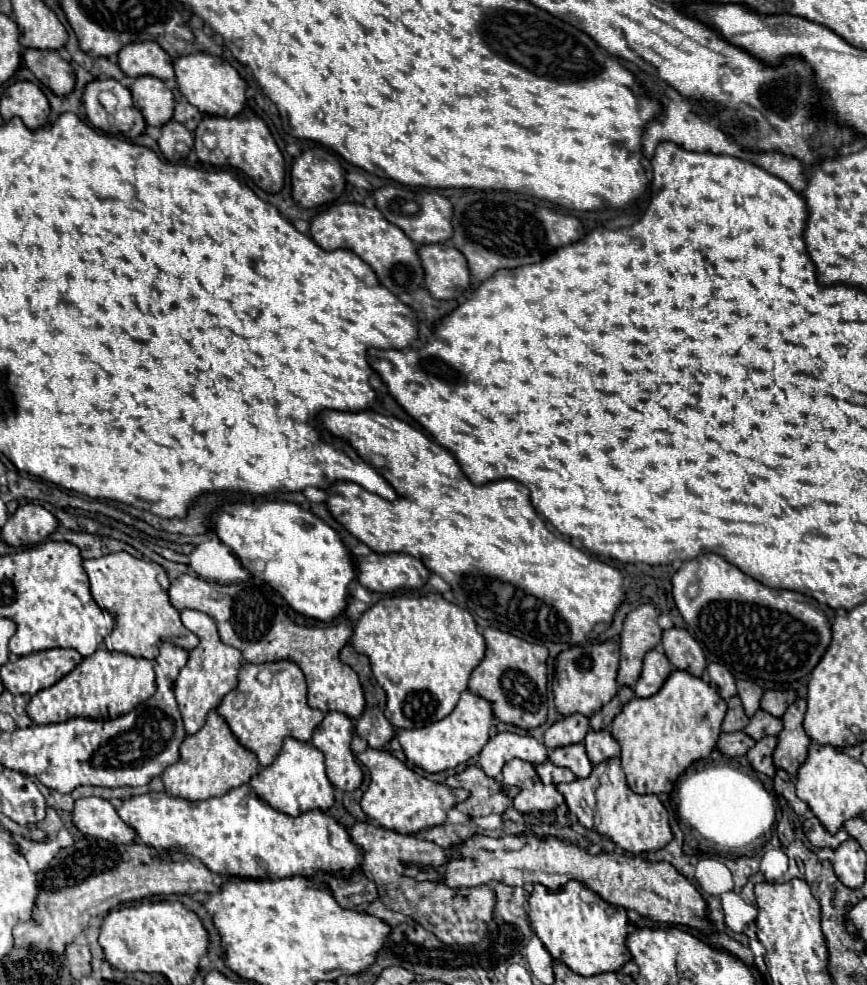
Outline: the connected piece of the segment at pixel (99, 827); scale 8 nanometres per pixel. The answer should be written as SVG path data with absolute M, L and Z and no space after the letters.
M91 796L91 798L77 800L73 810L73 822L83 834L117 842L117 844L135 842L137 836L135 830L119 818L117 810L105 798Z

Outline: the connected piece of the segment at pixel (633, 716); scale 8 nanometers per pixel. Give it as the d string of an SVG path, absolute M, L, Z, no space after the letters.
M675 670L663 684L663 688L651 698L633 698L627 702L611 724L611 736L621 746L621 768L627 776L627 784L635 794L661 794L671 792L683 770L701 758L707 758L721 734L721 722L727 712L727 702L703 680L689 672Z

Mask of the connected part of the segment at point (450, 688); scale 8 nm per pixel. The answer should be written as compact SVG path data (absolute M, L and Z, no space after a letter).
M439 594L427 596L389 596L367 608L359 618L351 644L357 654L365 654L371 662L377 684L387 694L385 718L395 728L423 728L453 712L459 694L467 688L469 674L485 654L485 638L479 634L473 616L467 610L447 602Z

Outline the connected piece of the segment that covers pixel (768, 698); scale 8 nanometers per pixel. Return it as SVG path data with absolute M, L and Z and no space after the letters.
M769 690L761 698L761 710L765 710L767 714L771 714L775 718L781 718L785 714L787 706L793 702L795 702L795 694L791 690L787 690L787 692Z

